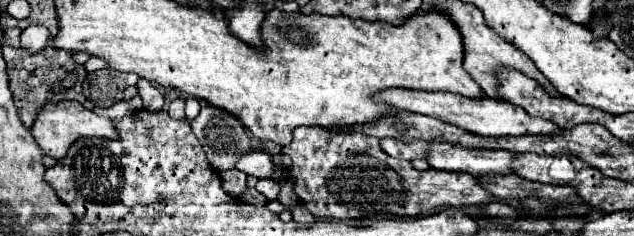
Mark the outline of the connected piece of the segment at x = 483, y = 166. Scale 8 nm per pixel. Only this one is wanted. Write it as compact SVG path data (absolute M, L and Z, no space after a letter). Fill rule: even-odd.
M435 140L429 144L429 166L435 170L449 172L467 172L471 176L483 174L513 174L511 162L513 152L507 150L479 150L479 148L461 148L459 144L445 144Z

